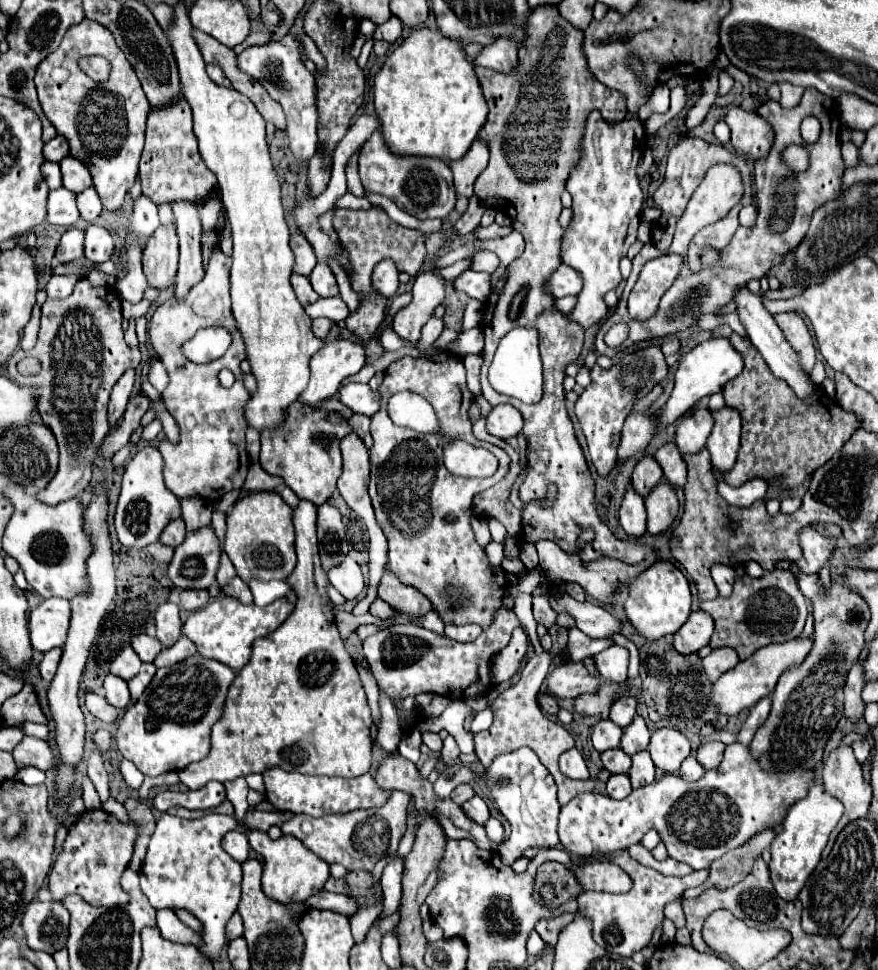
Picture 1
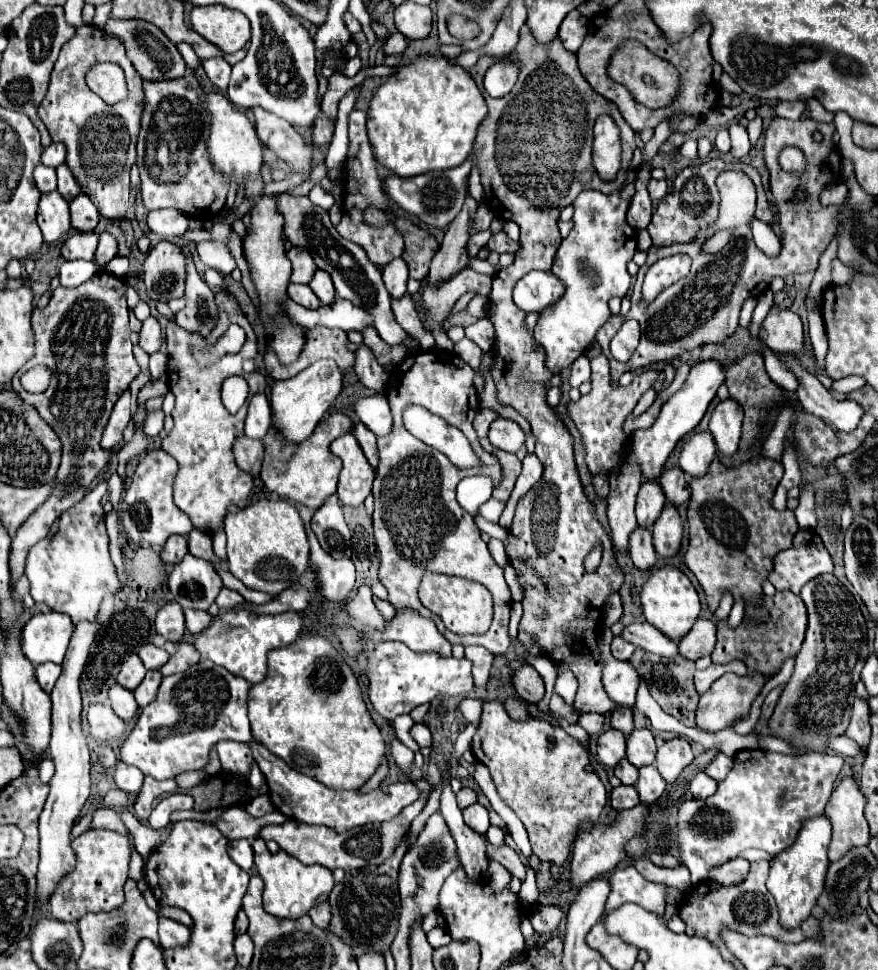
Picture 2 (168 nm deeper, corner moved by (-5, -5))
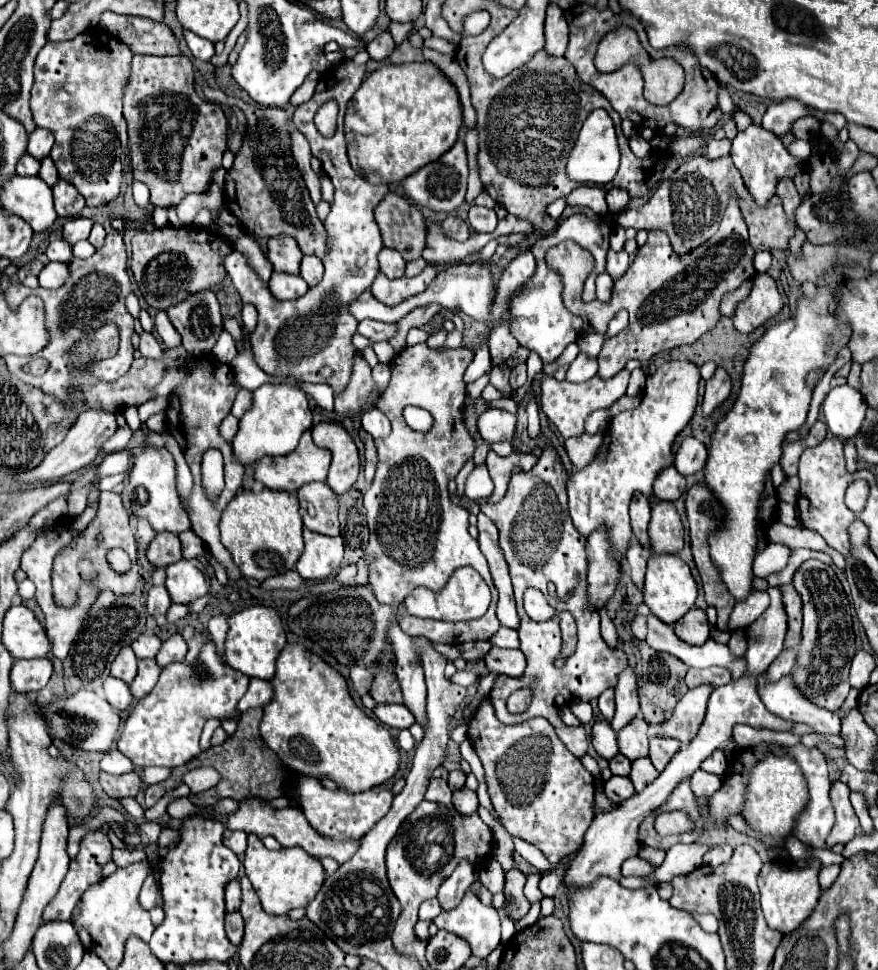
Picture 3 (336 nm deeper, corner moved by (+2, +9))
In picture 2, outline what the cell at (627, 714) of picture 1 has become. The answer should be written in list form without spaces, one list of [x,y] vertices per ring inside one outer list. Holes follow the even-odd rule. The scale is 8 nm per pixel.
[[[617,706],[611,712],[611,728],[623,732],[625,736],[629,736],[633,732],[633,714],[629,708],[625,706]]]

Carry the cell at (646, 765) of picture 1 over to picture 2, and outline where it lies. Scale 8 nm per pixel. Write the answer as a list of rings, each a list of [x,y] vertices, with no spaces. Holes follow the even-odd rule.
[[[643,766],[643,768],[639,768],[639,780],[637,780],[635,788],[641,796],[641,802],[651,804],[651,802],[659,800],[659,796],[665,794],[667,784],[655,766]]]

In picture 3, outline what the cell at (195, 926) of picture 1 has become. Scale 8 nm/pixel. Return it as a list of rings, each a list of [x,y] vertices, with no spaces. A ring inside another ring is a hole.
[[[154,872],[148,874],[148,878],[144,880],[144,886],[142,886],[142,892],[140,892],[140,902],[146,906],[146,910],[154,908],[154,906],[162,906],[162,894],[154,882]]]

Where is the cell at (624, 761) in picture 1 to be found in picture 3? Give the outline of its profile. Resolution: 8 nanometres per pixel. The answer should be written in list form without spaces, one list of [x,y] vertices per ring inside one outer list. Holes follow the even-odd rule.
[[[616,754],[612,760],[610,760],[610,770],[612,774],[618,774],[618,776],[628,776],[630,774],[630,760],[622,754]]]

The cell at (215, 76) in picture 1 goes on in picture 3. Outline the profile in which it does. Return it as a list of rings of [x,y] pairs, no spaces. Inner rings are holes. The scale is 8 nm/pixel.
[[[184,30],[184,38],[186,38],[186,44],[188,44],[194,58],[210,60],[214,56],[214,44],[210,40],[196,36],[194,32],[188,32],[188,30]]]

